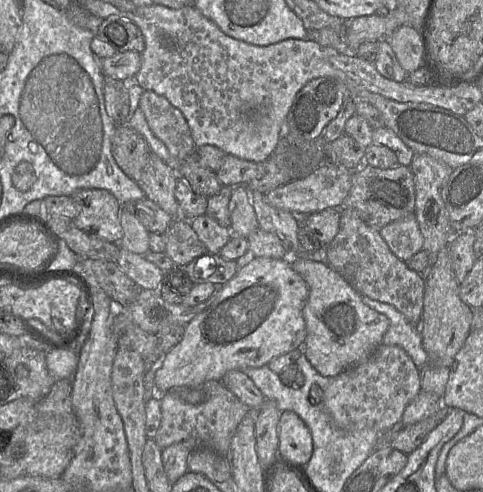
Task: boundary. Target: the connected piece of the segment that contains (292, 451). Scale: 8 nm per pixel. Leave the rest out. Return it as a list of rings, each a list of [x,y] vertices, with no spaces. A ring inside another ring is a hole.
[[[295,412],[280,413],[278,439],[280,459],[295,463],[308,463],[313,454],[312,434]]]

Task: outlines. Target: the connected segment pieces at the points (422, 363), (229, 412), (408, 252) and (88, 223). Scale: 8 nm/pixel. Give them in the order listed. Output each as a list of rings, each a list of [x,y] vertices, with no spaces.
[[[360,294],[362,302],[378,313],[384,314],[390,321],[382,344],[403,348],[416,367],[421,371],[428,364],[428,355],[423,347],[419,328],[409,323],[405,316],[390,304],[379,302]]]
[[[218,380],[202,384],[205,400],[200,404],[190,404],[169,392],[161,394],[161,425],[154,438],[157,445],[164,449],[172,444],[181,443],[190,450],[206,447],[226,456],[235,431],[251,409],[239,400]]]
[[[415,214],[387,224],[379,233],[391,252],[404,262],[423,249],[423,236]]]
[[[82,189],[70,197],[77,205],[73,223],[78,229],[108,242],[120,243],[122,204],[113,194],[105,189]]]

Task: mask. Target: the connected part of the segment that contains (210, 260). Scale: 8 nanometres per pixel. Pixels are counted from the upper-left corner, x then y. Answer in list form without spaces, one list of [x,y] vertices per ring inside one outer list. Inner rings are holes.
[[[206,252],[185,265],[185,270],[194,284],[212,283],[222,286],[235,276],[240,268],[239,262],[227,260],[220,254]]]

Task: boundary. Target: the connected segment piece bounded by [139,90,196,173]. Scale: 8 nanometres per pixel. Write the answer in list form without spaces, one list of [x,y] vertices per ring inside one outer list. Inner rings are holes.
[[[145,90],[139,107],[153,134],[167,147],[171,158],[166,163],[176,173],[183,162],[196,151],[190,127],[183,113],[164,96]]]

